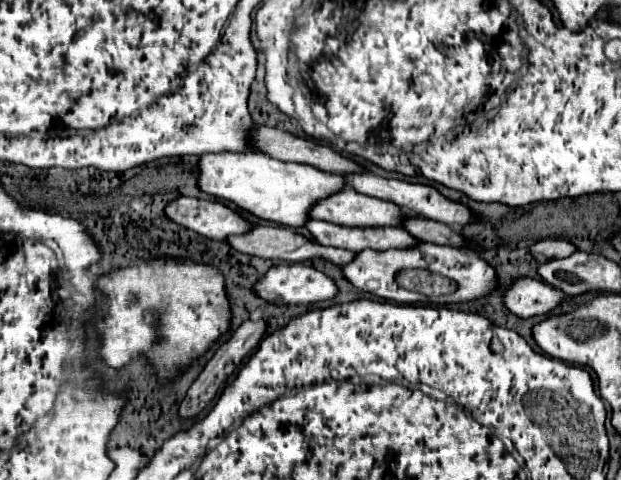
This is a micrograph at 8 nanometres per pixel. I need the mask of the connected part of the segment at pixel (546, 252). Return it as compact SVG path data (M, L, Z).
M544 239L544 241L538 241L530 247L532 255L536 261L544 263L544 261L550 261L550 259L562 259L566 255L572 255L578 251L578 247L570 241L564 241L564 239Z

